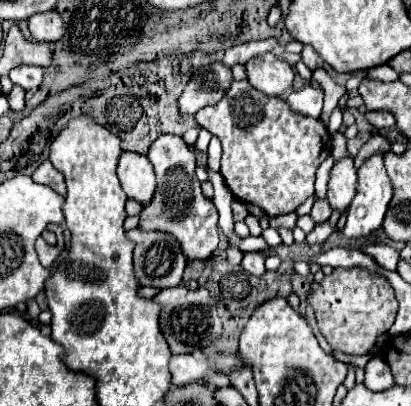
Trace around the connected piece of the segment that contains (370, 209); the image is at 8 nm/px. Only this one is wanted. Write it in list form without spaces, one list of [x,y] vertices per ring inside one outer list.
[[[374,154],[358,170],[356,198],[348,208],[342,234],[350,238],[364,238],[376,232],[382,226],[390,198],[392,186],[382,164],[382,154]]]

